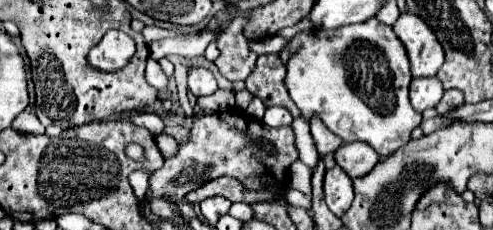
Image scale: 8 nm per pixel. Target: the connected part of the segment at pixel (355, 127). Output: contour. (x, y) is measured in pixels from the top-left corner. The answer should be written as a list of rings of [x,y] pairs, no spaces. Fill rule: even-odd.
[[[377,17],[369,21],[347,25],[335,31],[303,31],[297,33],[281,51],[279,57],[287,69],[285,87],[293,99],[293,103],[301,109],[301,115],[309,121],[311,117],[319,117],[325,127],[335,135],[373,135],[371,139],[361,137],[341,137],[345,143],[365,141],[369,143],[381,157],[391,155],[395,149],[403,147],[411,139],[411,131],[421,123],[421,113],[417,113],[407,97],[407,89],[411,83],[411,71],[407,53],[403,43],[395,37],[393,29]]]

